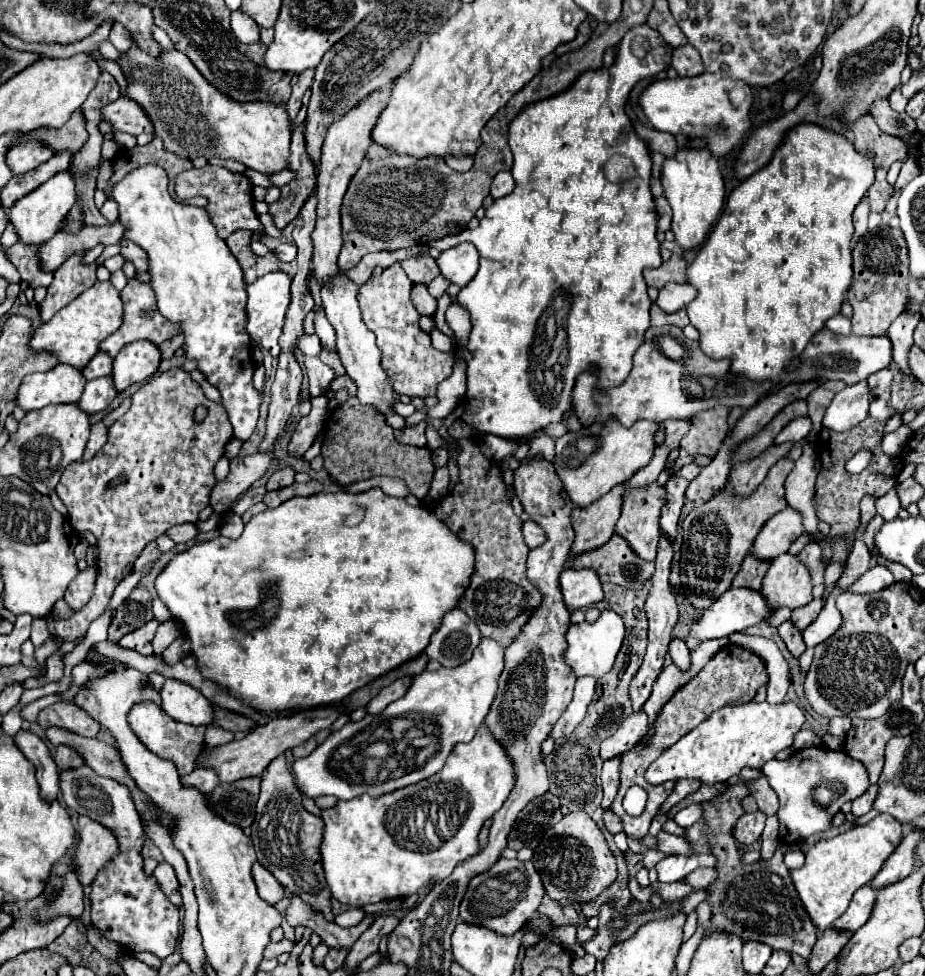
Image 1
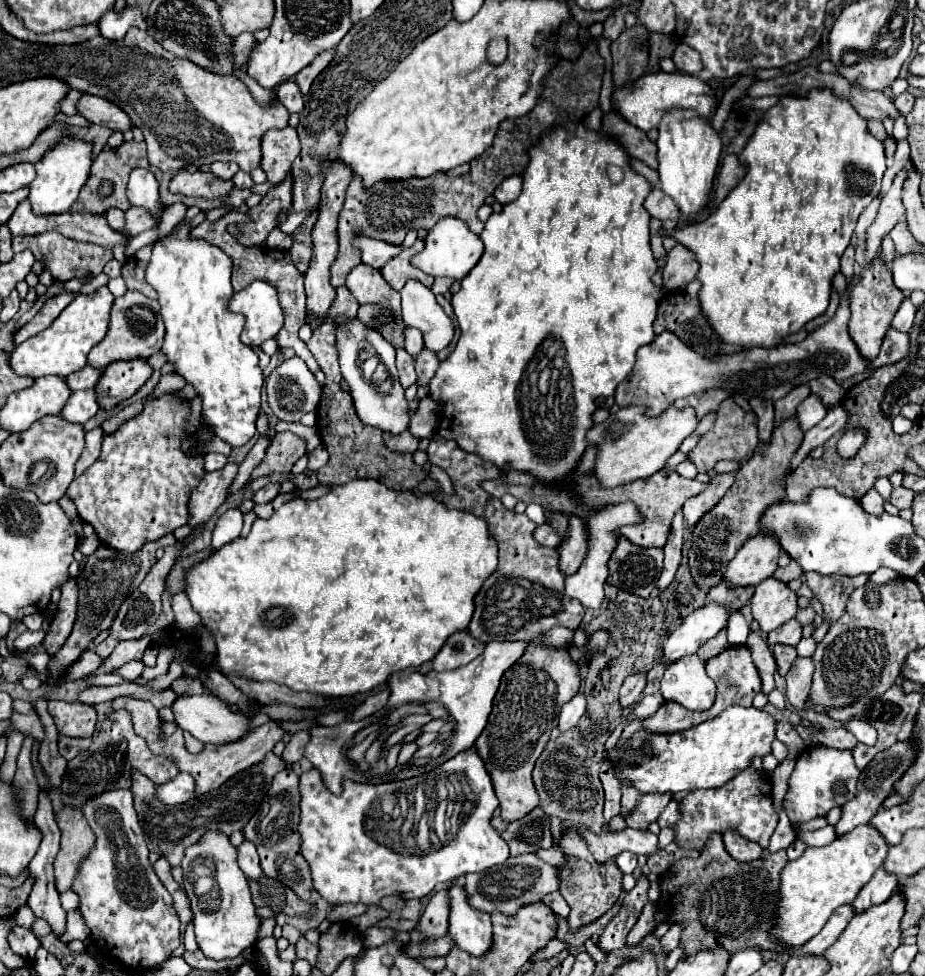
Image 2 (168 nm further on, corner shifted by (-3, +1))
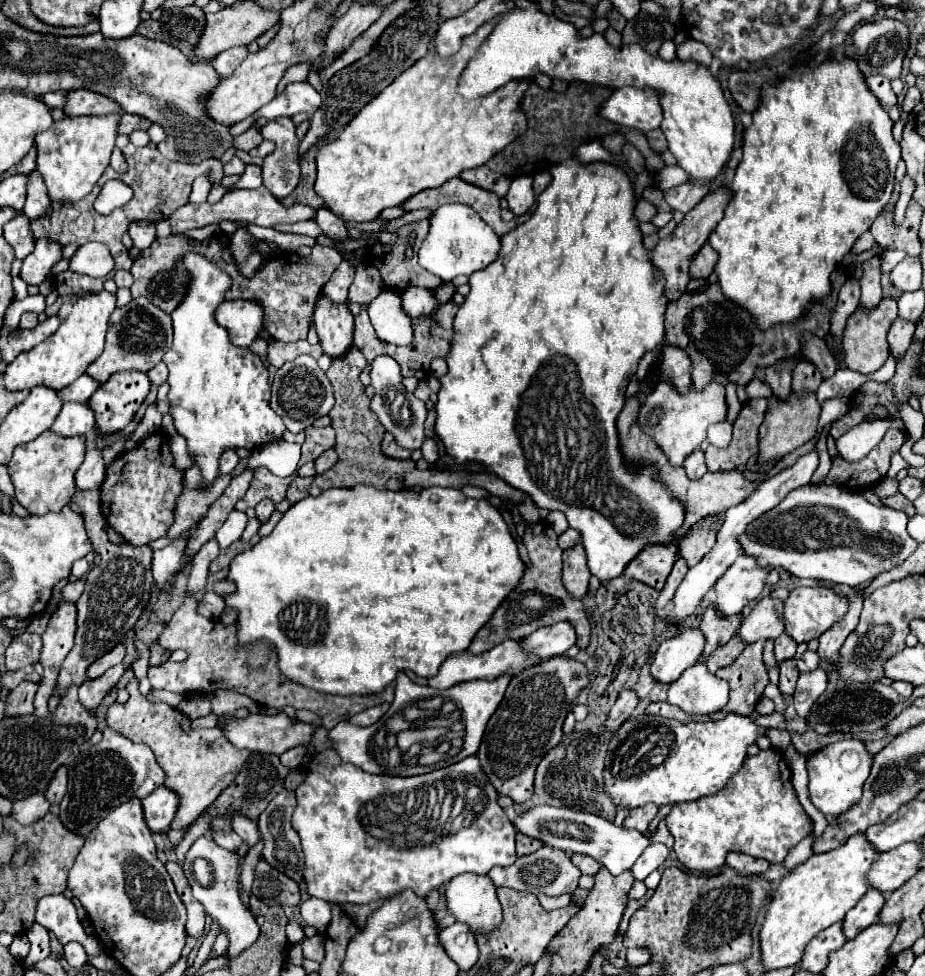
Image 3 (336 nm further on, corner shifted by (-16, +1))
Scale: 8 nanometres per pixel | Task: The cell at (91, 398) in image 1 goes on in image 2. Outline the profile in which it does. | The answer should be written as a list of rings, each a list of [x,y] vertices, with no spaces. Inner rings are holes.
[[[79,390],[71,394],[71,400],[63,406],[63,412],[59,414],[63,420],[73,424],[85,424],[91,416],[99,412],[99,404],[93,390]]]

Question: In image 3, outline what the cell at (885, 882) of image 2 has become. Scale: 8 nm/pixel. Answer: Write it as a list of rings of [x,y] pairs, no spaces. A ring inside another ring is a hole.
[[[870,888],[862,896],[862,900],[844,918],[844,934],[846,934],[846,938],[854,938],[860,930],[874,924],[878,920],[878,916],[880,916],[880,910],[882,910],[884,902],[886,902],[884,894],[880,890],[876,892],[876,888]]]

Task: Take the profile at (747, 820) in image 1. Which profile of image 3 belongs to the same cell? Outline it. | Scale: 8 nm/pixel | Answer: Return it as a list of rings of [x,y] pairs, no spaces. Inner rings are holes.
[[[728,852],[726,862],[728,862],[728,866],[736,868],[736,872],[742,872],[742,874],[764,874],[770,868],[768,860],[754,858],[754,856],[742,854],[742,852]]]

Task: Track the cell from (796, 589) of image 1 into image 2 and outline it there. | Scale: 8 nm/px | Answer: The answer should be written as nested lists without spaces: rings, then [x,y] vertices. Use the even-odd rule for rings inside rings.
[[[775,578],[763,580],[749,602],[753,620],[759,622],[761,632],[769,634],[779,628],[787,620],[791,620],[797,612],[797,594],[787,588],[785,582]]]

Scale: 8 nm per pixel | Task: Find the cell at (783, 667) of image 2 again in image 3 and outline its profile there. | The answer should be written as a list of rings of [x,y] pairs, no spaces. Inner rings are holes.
[[[796,658],[784,660],[780,664],[780,692],[782,694],[792,694],[796,688],[796,678],[798,678],[798,668],[796,668]]]

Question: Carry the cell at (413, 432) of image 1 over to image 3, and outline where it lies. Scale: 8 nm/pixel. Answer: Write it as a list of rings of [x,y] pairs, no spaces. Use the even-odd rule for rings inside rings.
[[[384,434],[382,446],[384,446],[384,454],[388,454],[388,456],[392,456],[392,458],[410,458],[410,454],[412,454],[412,452],[408,452],[408,450],[400,448],[400,446],[396,444],[396,440],[394,440],[392,434]]]

